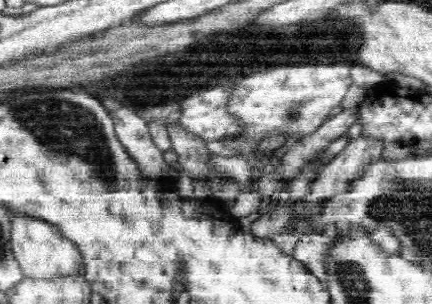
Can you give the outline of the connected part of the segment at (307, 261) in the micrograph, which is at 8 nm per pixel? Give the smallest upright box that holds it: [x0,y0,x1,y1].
[291,225,333,285]

